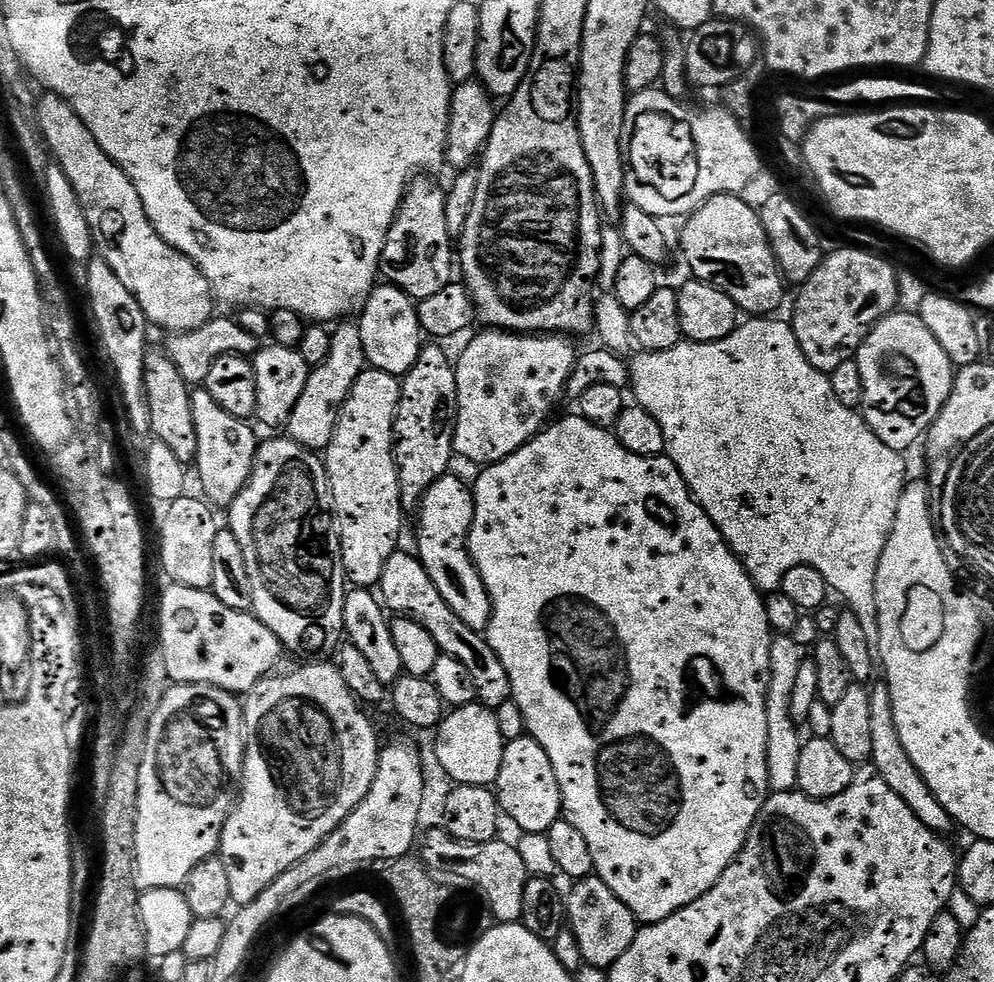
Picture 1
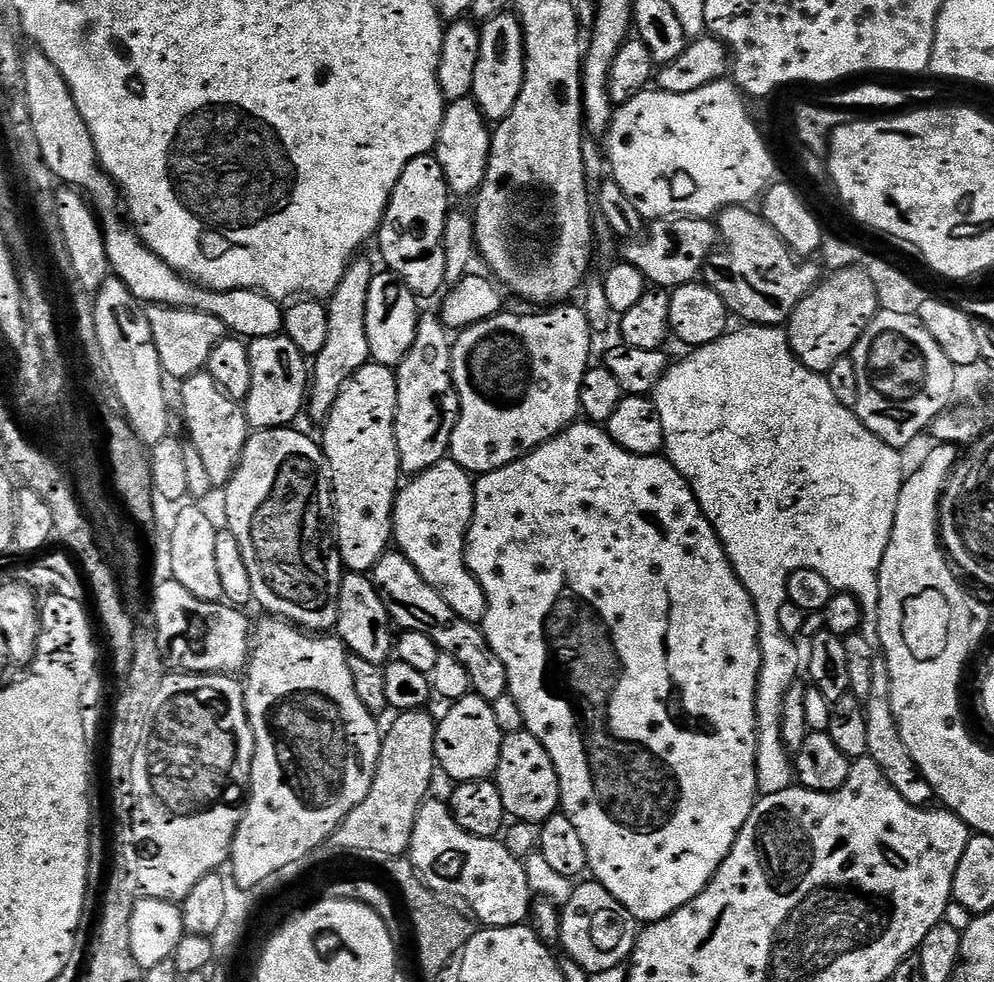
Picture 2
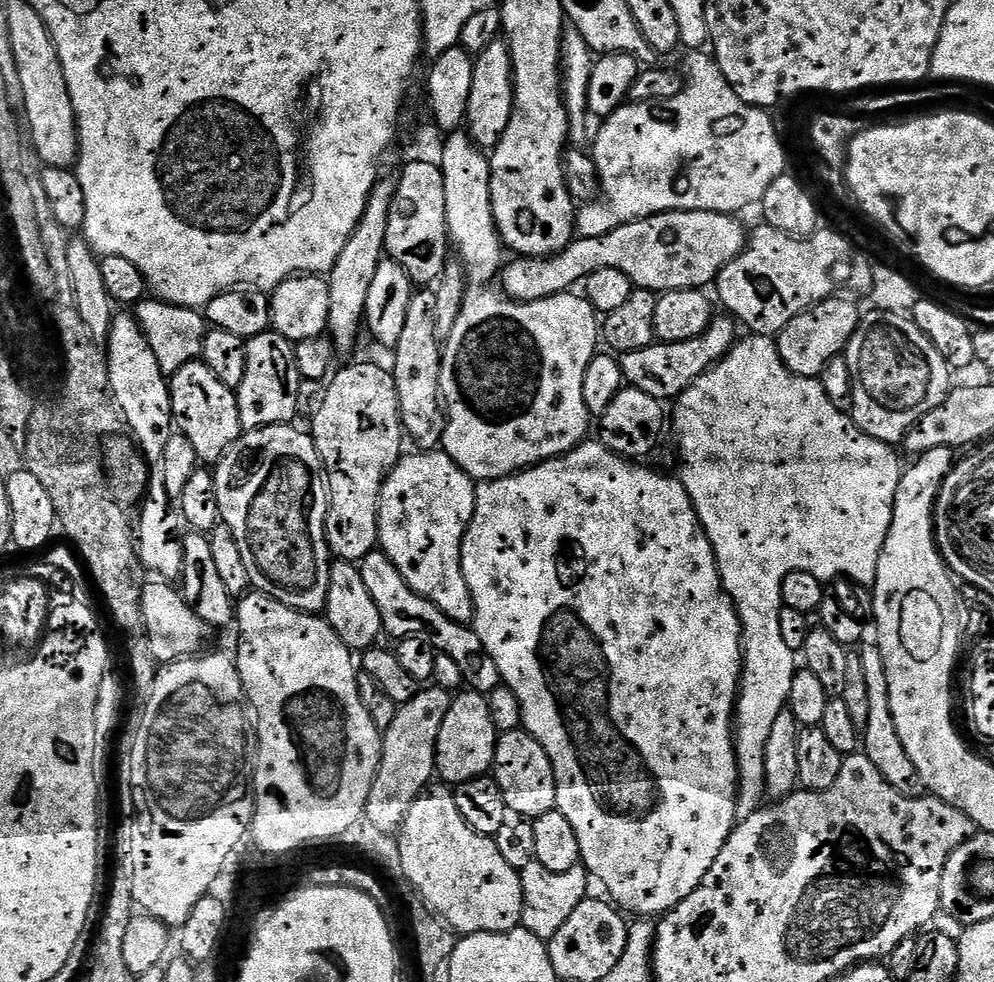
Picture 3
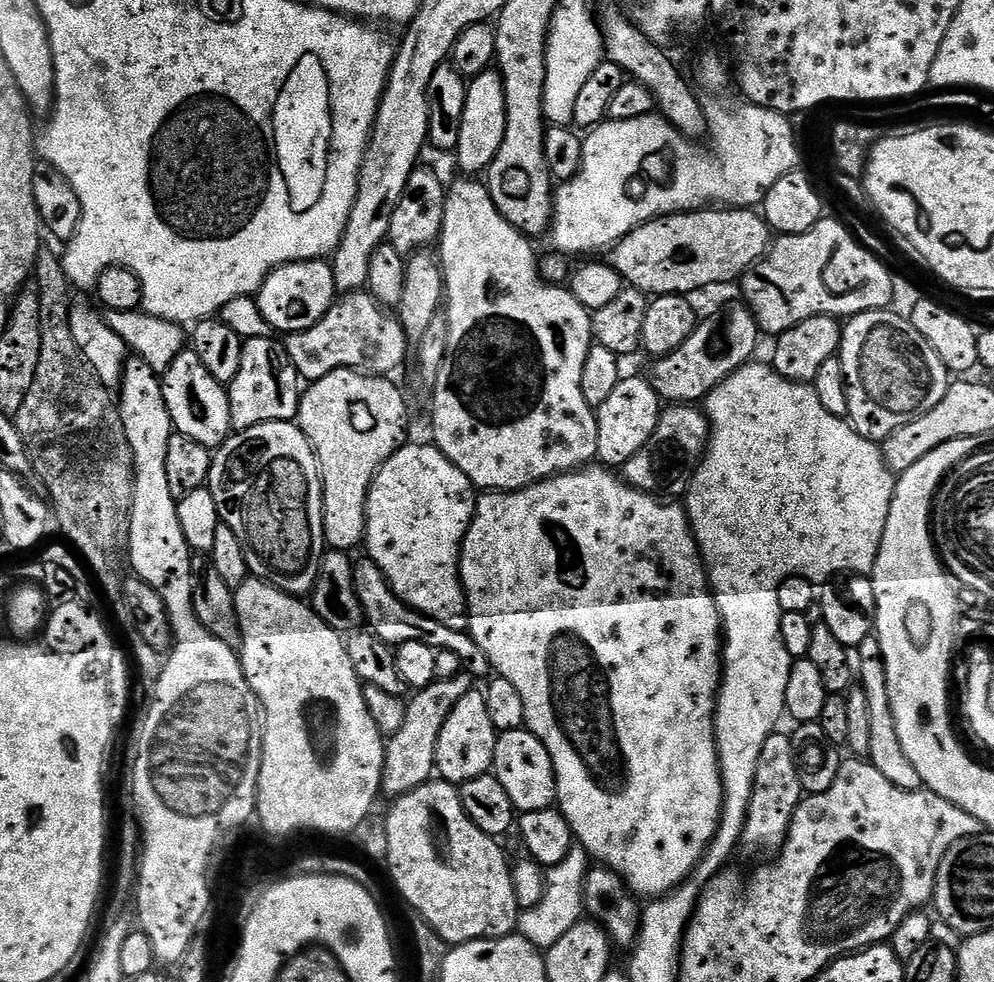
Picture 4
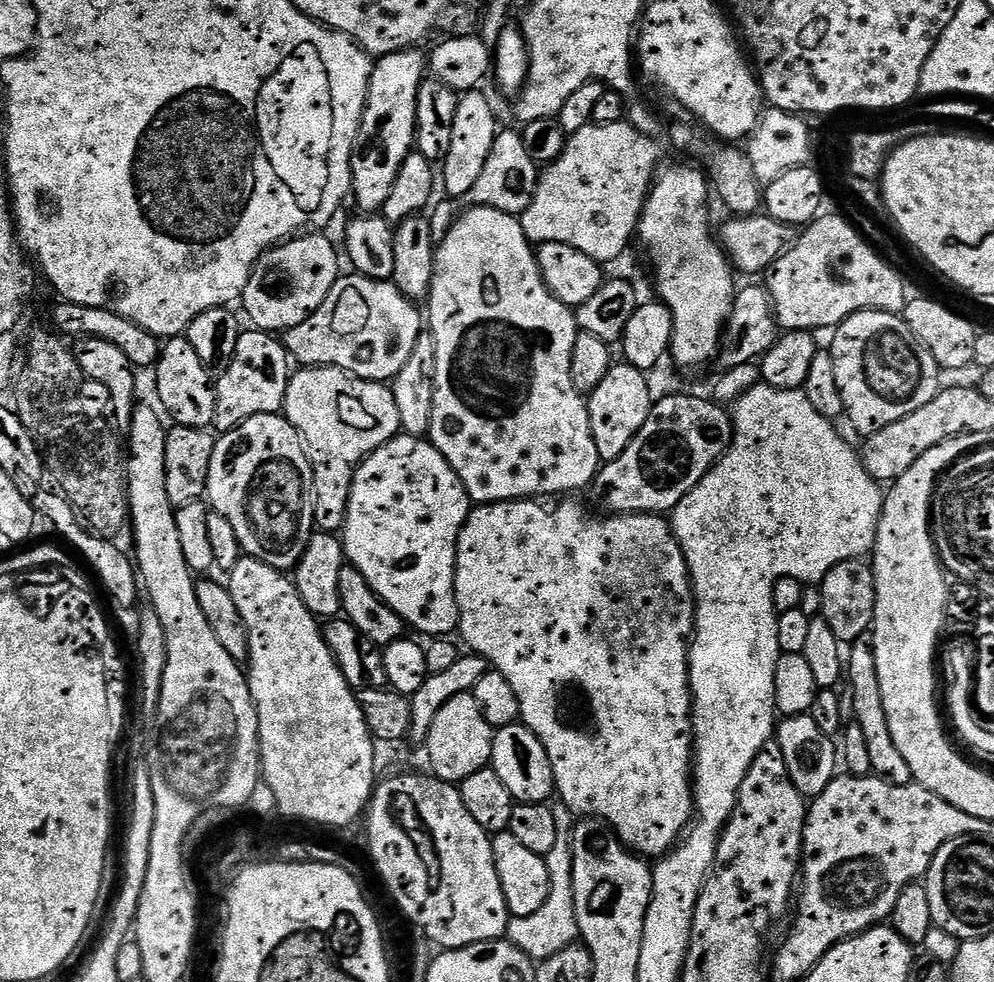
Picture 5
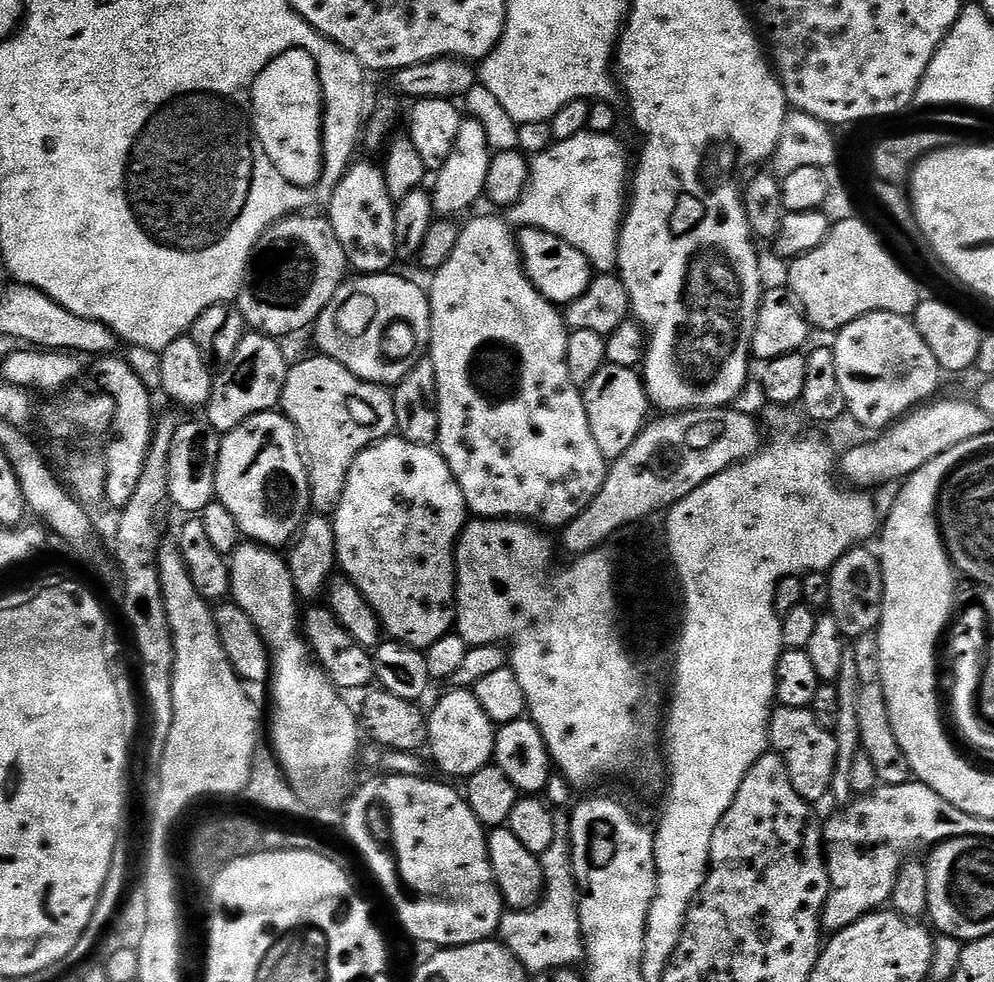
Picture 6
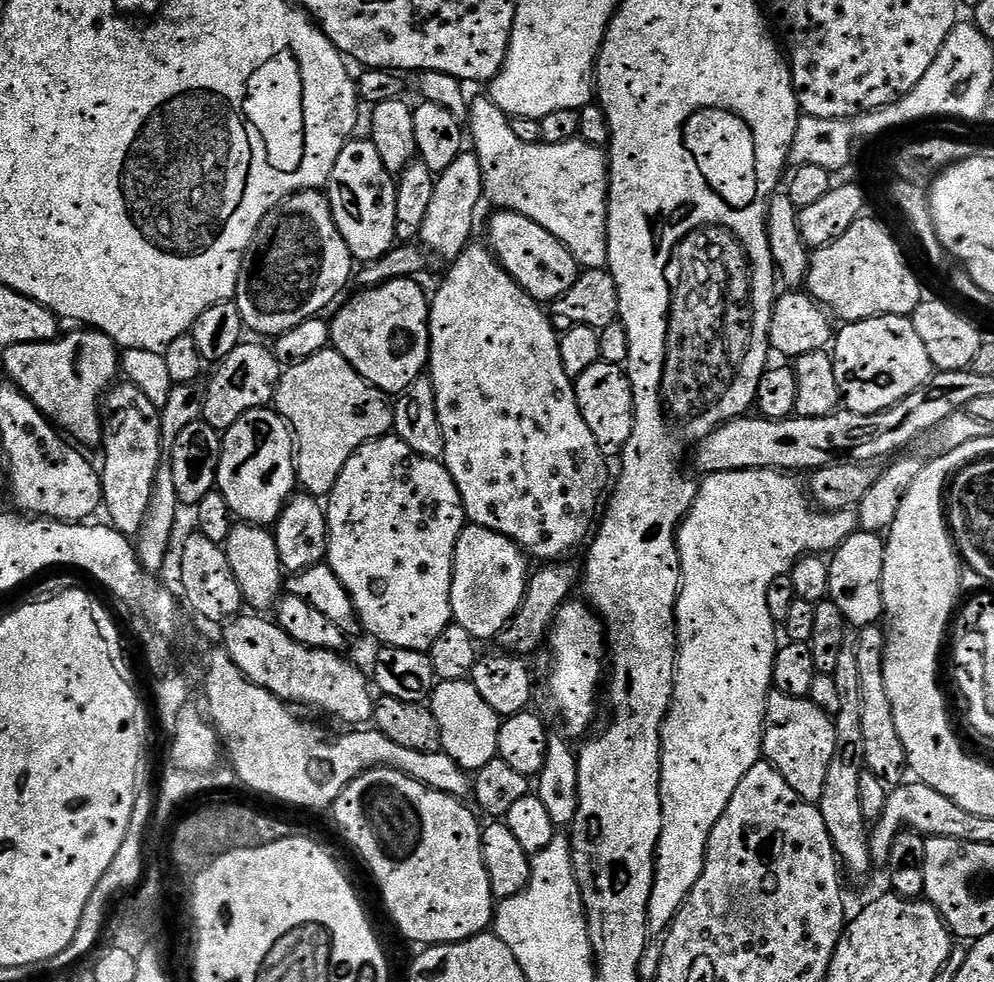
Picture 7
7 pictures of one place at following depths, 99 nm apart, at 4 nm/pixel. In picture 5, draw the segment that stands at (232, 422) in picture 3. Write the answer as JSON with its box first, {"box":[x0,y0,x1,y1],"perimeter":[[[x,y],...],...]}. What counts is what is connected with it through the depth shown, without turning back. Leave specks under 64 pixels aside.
{"box":[154,334,216,428],"perimeter":[[[181,334],[163,341],[160,359],[154,365],[156,392],[164,403],[163,411],[173,416],[182,428],[208,428],[216,413],[216,389],[214,378],[198,358],[194,346],[190,346],[187,335]]]}

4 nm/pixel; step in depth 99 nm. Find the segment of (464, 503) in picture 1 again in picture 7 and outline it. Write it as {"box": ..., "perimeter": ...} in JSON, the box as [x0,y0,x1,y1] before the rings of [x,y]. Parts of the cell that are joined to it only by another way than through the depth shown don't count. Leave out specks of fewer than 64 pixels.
{"box":[326,434,466,652],"perimeter":[[[395,434],[381,436],[379,440],[371,440],[362,445],[356,453],[346,462],[342,474],[338,474],[338,482],[334,490],[326,498],[326,511],[328,514],[328,554],[326,562],[338,574],[342,586],[350,594],[350,598],[356,607],[356,615],[362,625],[363,631],[369,632],[376,640],[381,640],[381,645],[390,648],[405,648],[406,650],[418,650],[428,652],[432,643],[446,630],[452,619],[452,568],[456,564],[456,543],[460,532],[466,526],[464,515],[464,503],[458,494],[458,486],[454,478],[448,473],[440,460],[431,460],[425,456],[414,454],[406,442],[402,442]]]}

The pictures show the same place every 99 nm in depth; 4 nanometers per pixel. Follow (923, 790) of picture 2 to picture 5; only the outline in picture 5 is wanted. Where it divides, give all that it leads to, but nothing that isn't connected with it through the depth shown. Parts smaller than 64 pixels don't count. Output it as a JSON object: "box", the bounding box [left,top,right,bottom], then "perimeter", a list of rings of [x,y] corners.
{"box":[846,642,913,784],"perimeter":[[[857,642],[851,645],[850,655],[846,660],[846,676],[850,681],[852,679],[852,704],[850,700],[850,708],[856,711],[854,722],[858,726],[862,726],[862,732],[866,737],[866,746],[870,753],[870,764],[873,773],[879,776],[881,780],[890,782],[891,784],[911,784],[913,783],[912,771],[906,758],[902,758],[902,754],[898,751],[898,745],[895,744],[893,736],[890,735],[890,722],[886,722],[886,710],[882,704],[882,690],[878,686],[878,666],[876,665],[876,650],[868,642]]]}

